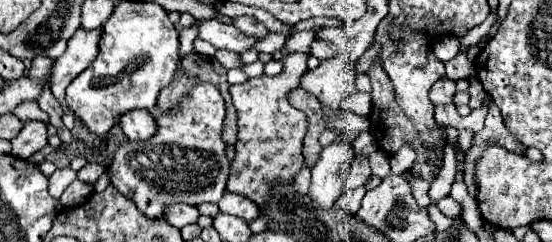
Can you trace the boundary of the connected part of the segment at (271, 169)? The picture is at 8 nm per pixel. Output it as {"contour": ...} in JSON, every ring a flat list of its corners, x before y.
{"contour":[[290,54,282,60,284,72,280,76,260,74,246,84,230,86,232,102,238,112,238,142,226,190,246,196,258,206,266,206,270,200,268,192,272,192,276,182,290,182,304,166,302,140,308,128,306,114,288,102,288,92,300,86,300,76,306,72,306,60,306,54]]}

